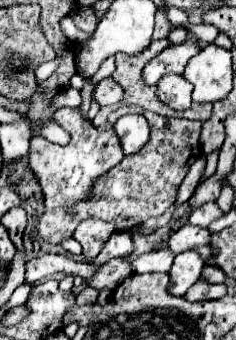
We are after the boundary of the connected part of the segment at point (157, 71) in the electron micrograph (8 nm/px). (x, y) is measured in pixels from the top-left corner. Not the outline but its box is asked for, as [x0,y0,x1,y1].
[143,40,201,86]

